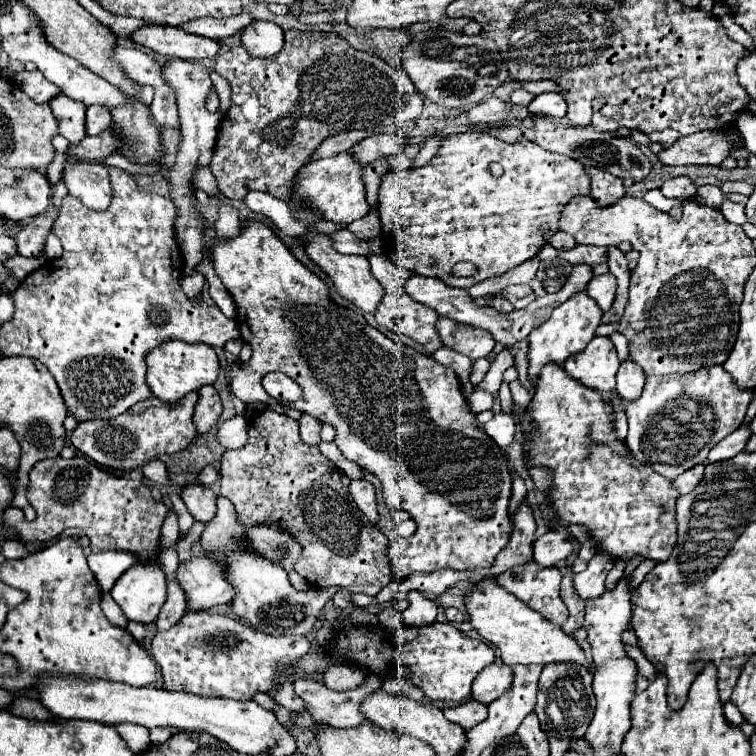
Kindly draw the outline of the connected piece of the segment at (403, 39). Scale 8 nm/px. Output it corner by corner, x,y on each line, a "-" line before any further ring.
346,22
332,24
334,32
348,40
354,48
360,48
364,52
378,54
382,60
398,68
398,52
406,48
410,36
404,30
388,30
388,28
376,28
376,30
360,30
350,28

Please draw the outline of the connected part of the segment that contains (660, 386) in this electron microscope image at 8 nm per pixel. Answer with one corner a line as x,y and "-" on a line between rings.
720,364
684,376
650,376
644,384
642,396
626,404
626,446
636,460
654,460
654,470
668,480
674,480
694,464
706,462
708,452
722,438
742,426
752,398
754,390
738,388
734,378

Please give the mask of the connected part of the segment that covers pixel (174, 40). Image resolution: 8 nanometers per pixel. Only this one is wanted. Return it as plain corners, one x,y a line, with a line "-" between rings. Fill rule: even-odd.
174,26
140,28
130,38
138,40
138,44
146,44
146,48
156,54
184,58
184,60
216,58
218,50
222,48
222,44
218,40
194,36
188,32
182,32
182,28
174,28

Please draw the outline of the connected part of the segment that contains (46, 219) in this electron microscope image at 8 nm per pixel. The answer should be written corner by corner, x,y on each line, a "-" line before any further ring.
50,206
46,212
34,216
30,224
22,226
20,232
16,234
18,254
22,254
22,256
38,256
56,218
58,218
58,208

